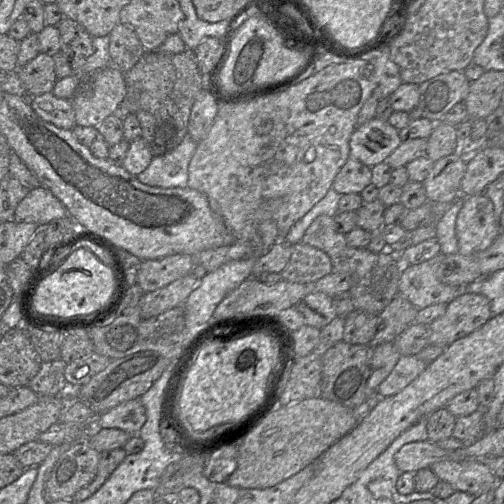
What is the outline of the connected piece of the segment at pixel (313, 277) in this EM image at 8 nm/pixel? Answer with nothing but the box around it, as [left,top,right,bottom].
[281,242,333,282]

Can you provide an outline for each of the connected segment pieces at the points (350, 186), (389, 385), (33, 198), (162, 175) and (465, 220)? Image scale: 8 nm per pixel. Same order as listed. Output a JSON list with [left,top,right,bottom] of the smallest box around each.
[[332,157,371,195],[376,356,427,397],[13,185,68,227],[136,134,197,188],[455,194,501,256]]

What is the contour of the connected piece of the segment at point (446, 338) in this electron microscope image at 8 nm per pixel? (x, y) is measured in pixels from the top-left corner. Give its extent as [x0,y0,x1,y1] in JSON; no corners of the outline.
[429,293,491,347]

